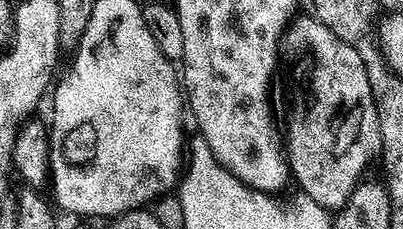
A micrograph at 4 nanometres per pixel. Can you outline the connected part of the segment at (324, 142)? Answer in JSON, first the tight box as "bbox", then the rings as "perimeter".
{"bbox":[280,16,381,212],"perimeter":[[[306,16],[293,17],[289,27],[284,31],[284,37],[280,39],[280,54],[283,57],[296,58],[296,63],[292,66],[292,78],[296,81],[296,87],[292,90],[292,123],[288,126],[288,134],[286,130],[286,157],[288,159],[288,168],[294,182],[297,182],[299,189],[318,205],[322,205],[329,212],[339,211],[348,203],[348,197],[352,195],[353,188],[356,187],[357,181],[365,177],[364,169],[371,164],[375,158],[381,153],[380,145],[380,121],[378,120],[378,112],[376,111],[376,101],[370,88],[370,80],[368,80],[367,70],[359,52],[351,43],[344,42],[334,34],[326,26],[318,21],[316,17]]]}

